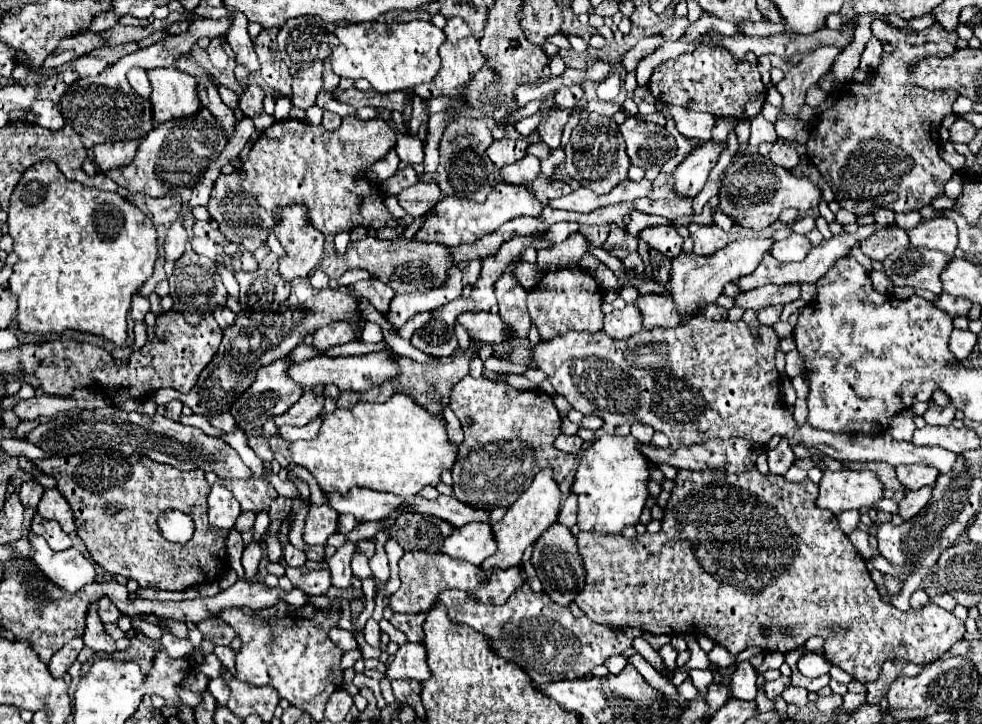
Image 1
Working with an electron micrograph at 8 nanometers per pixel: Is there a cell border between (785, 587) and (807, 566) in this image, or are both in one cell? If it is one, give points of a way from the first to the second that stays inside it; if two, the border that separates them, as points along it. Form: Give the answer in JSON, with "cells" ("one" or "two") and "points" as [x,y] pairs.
{"cells":"one","points":[[793,575]]}

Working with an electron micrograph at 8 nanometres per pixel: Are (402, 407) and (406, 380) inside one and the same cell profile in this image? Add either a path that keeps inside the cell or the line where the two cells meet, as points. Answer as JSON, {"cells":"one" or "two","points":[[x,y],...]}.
{"cells":"two","points":[[375,403],[387,402],[392,394],[400,393],[413,398],[416,404],[423,406],[424,410],[427,410],[429,413]]}

